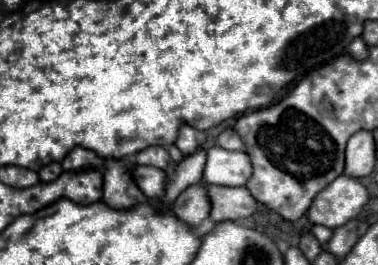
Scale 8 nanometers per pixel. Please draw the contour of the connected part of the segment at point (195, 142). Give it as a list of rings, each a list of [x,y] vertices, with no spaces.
[[[182,126],[180,132],[178,132],[178,138],[176,138],[176,146],[184,156],[188,156],[188,154],[196,152],[202,146],[204,140],[206,140],[204,132],[200,132],[192,126]]]

